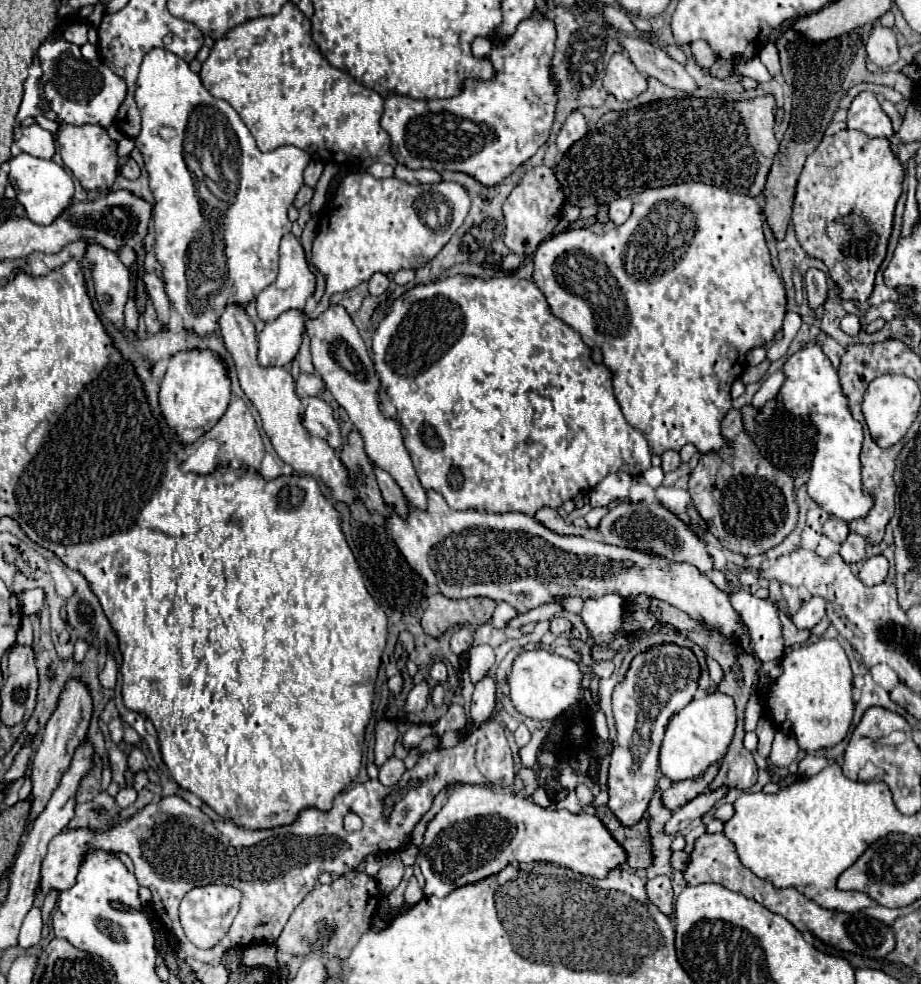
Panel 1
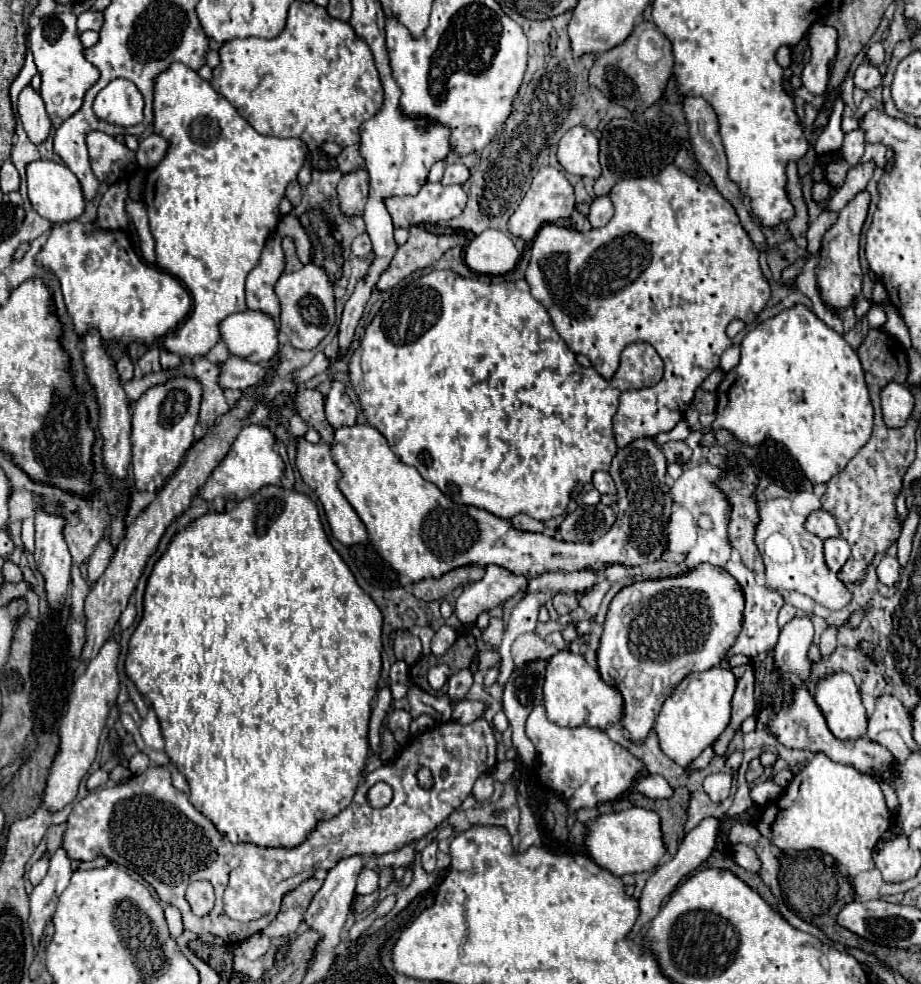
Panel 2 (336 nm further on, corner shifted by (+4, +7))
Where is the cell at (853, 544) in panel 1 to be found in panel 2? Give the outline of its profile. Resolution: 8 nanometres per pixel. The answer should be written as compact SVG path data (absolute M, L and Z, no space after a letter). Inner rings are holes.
M841 537L827 539L823 545L825 545L825 563L827 563L827 567L829 567L831 571L837 573L837 571L845 565L845 561L849 559L851 547L849 547L849 543L847 543L845 539L841 539Z

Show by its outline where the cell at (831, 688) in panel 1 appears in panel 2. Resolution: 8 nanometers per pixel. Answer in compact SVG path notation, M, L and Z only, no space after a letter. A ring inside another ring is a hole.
M833 673L821 677L813 695L837 739L859 739L867 733L867 713L851 675Z

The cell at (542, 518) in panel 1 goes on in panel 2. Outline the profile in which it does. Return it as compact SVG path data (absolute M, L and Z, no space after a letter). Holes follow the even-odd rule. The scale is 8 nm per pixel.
M515 515L513 519L511 519L511 525L515 527L515 529L519 529L519 531L531 531L531 533L541 533L545 527L543 527L543 523L541 521L537 521L537 519L533 519L533 517L529 517L529 515Z

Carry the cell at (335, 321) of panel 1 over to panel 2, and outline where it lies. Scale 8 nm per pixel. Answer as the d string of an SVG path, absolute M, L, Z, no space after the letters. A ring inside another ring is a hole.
M313 263L301 267L295 273L283 273L275 283L275 295L281 305L279 329L289 337L293 347L317 347L319 341L327 335L327 325L335 323L335 297L327 273Z

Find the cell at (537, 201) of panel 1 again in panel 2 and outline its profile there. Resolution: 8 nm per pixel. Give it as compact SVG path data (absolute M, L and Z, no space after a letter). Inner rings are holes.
M543 167L539 169L539 173L533 177L533 183L529 187L529 191L525 193L523 201L519 203L519 207L515 209L515 213L509 217L507 221L507 229L515 235L521 237L523 241L531 243L533 237L537 235L537 231L545 225L545 223L553 223L557 219L569 219L575 207L575 197L573 197L573 187L571 183L565 179L565 175L555 169L555 167Z

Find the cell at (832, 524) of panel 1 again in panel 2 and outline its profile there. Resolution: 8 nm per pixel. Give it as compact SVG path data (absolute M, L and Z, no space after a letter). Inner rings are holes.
M825 509L813 511L805 521L805 529L809 533L817 535L819 539L829 539L829 537L837 537L839 535L839 527L837 527L835 519Z

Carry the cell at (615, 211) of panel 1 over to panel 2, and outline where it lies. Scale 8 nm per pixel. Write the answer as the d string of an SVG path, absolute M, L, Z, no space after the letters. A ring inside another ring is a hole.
M605 195L605 197L597 197L593 203L591 203L591 211L587 215L591 227L603 227L609 223L609 219L613 217L613 203L611 199Z

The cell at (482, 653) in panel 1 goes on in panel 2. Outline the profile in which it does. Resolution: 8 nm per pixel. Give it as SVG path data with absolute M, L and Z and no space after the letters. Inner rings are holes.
M487 565L483 579L465 587L455 605L455 615L461 623L475 623L481 611L505 603L517 591L527 589L527 579L507 573L501 565Z

